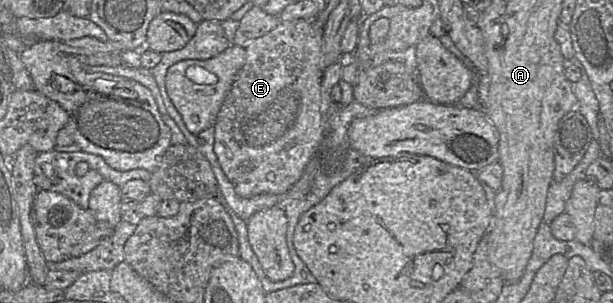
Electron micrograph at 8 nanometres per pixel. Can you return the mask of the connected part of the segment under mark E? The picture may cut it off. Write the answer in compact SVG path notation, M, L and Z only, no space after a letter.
M299 19L295 21L280 21L277 26L250 42L246 47L245 63L236 75L234 82L227 93L218 112L214 128L214 152L228 181L233 185L236 194L242 198L252 198L262 194L282 195L294 186L302 176L304 168L324 137L324 121L321 113L321 45L323 37L323 24L317 20Z

